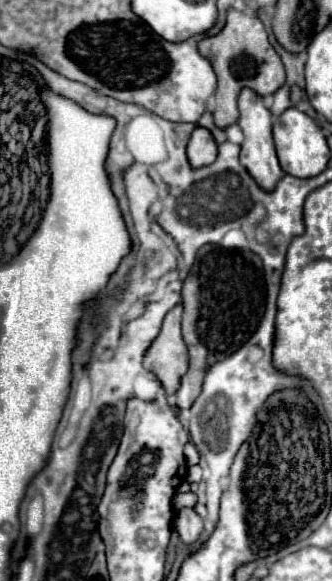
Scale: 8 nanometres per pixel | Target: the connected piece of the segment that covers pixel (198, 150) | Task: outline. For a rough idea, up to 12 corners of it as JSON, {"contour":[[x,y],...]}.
{"contour":[[206,128],[188,142],[192,168],[210,166],[218,146]]}

